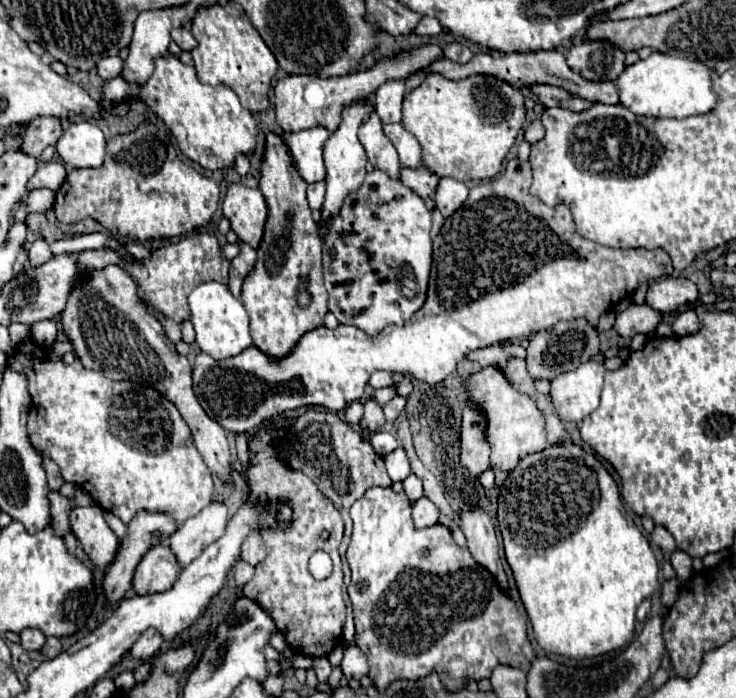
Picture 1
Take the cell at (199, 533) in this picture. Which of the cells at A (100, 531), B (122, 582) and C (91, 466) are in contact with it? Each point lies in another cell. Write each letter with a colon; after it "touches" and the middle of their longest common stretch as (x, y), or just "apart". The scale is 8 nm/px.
A: apart
B: touches (174, 533)
C: touches (196, 513)

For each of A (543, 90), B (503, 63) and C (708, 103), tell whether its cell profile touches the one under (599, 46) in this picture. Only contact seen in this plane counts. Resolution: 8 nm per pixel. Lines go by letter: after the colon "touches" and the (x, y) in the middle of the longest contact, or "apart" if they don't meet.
A: apart
B: touches (580, 74)
C: touches (620, 72)

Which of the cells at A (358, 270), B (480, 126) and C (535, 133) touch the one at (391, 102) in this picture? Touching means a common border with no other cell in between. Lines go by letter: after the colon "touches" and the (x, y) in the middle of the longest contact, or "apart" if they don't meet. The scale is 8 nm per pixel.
A: apart
B: touches (401, 107)
C: apart

